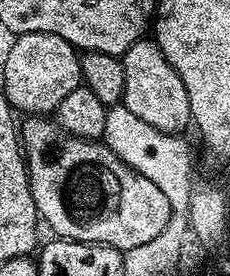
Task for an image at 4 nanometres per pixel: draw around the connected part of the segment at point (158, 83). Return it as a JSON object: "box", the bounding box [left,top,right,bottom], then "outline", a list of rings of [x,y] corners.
{"box":[121,38,193,134],"outline":[[[152,38],[138,39],[121,57],[124,68],[124,96],[122,104],[135,113],[143,124],[150,124],[166,134],[182,134],[193,123],[187,89],[179,73],[169,64]]]}

